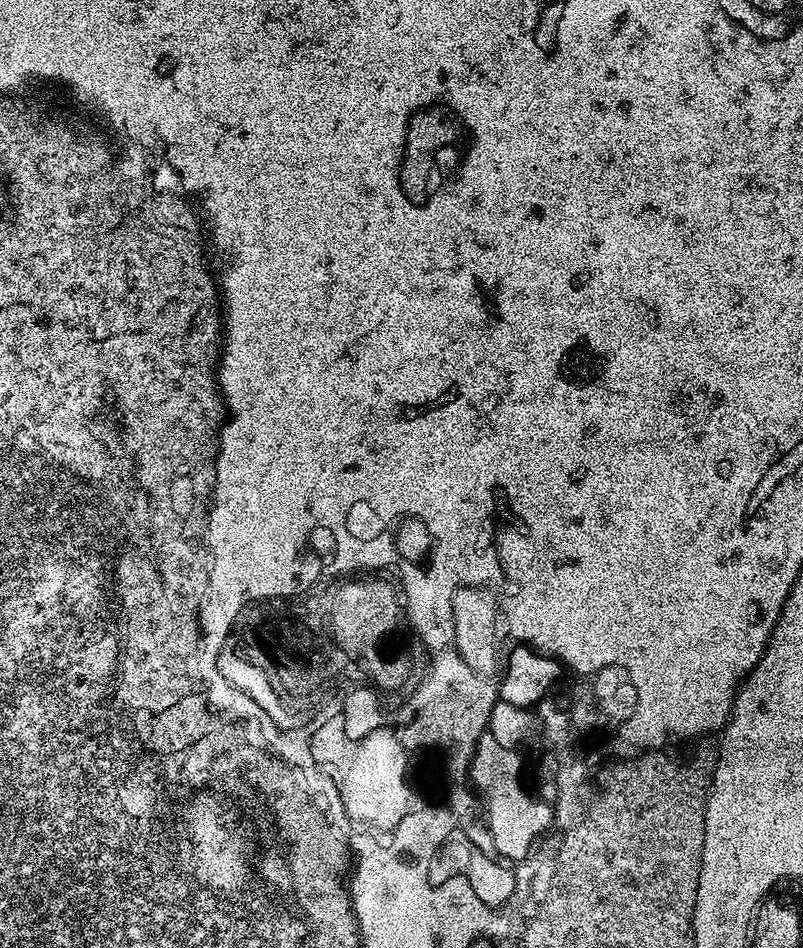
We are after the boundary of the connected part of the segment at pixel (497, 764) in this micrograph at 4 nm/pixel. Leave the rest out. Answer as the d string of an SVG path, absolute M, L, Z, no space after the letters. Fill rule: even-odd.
M494 726L490 730L484 730L476 741L473 741L468 766L468 774L472 780L472 786L476 792L476 814L474 814L475 825L479 825L481 831L488 839L488 846L494 856L530 856L537 847L536 839L543 832L552 832L556 822L556 809L559 807L559 795L552 787L551 769L561 757L551 750L539 753L518 754L518 750L510 750L496 738Z

